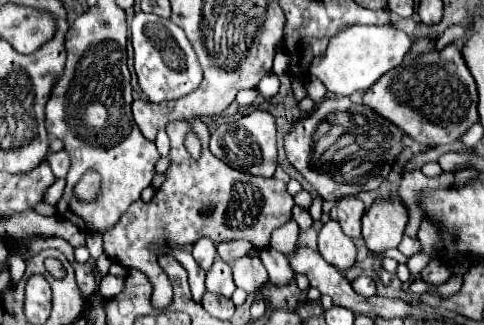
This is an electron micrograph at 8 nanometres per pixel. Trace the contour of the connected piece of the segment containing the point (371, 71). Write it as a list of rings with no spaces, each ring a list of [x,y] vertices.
[[[352,25],[330,39],[326,53],[312,61],[310,73],[318,77],[324,83],[326,91],[336,97],[346,97],[356,91],[364,93],[370,89],[370,85],[374,85],[374,81],[378,81],[378,77],[402,65],[402,57],[408,53],[410,45],[412,39],[392,25]]]

